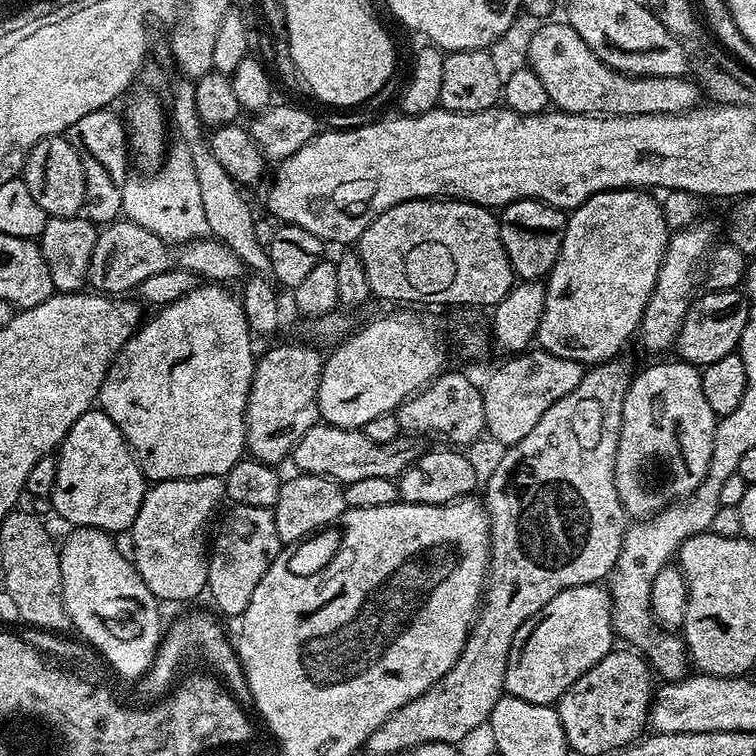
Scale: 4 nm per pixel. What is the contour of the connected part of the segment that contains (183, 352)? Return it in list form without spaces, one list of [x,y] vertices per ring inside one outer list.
[[[212,286],[209,292],[197,290],[188,292],[184,296],[179,296],[172,304],[166,304],[163,308],[155,313],[153,320],[145,319],[137,328],[136,333],[125,342],[122,350],[112,359],[112,363],[108,365],[108,373],[100,387],[100,395],[98,397],[99,411],[105,412],[110,418],[110,422],[114,422],[114,426],[118,426],[118,430],[122,430],[122,434],[126,438],[128,445],[132,447],[132,453],[136,455],[136,460],[140,464],[140,468],[144,471],[145,477],[149,481],[159,482],[161,480],[196,480],[199,476],[219,476],[224,478],[237,462],[245,455],[246,445],[246,422],[244,421],[244,411],[246,410],[246,402],[250,394],[250,386],[252,385],[252,375],[256,369],[257,353],[252,353],[253,333],[248,327],[248,319],[244,313],[244,307],[240,305],[239,299],[235,295],[232,296],[228,292],[223,292],[223,287]]]

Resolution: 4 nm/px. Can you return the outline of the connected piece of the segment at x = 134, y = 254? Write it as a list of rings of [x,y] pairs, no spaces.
[[[121,218],[99,229],[94,242],[94,254],[90,254],[88,284],[100,294],[128,294],[131,288],[132,291],[139,289],[146,278],[151,278],[153,274],[162,274],[162,270],[171,268],[193,272],[198,278],[206,276],[212,280],[210,282],[239,281],[246,272],[238,254],[234,254],[230,246],[218,239],[205,238],[173,246],[150,230],[136,225],[134,221]]]

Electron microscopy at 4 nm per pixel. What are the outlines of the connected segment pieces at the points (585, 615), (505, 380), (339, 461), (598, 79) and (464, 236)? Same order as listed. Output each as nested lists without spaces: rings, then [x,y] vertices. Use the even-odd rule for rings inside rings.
[[[583,584],[567,588],[558,593],[538,614],[526,618],[522,626],[518,626],[518,634],[514,634],[514,642],[508,651],[508,661],[506,662],[506,678],[504,679],[504,690],[507,695],[514,698],[522,698],[526,702],[535,704],[555,705],[561,694],[590,666],[602,662],[606,654],[613,651],[614,629],[612,627],[612,598],[608,595],[607,587],[600,584]]]
[[[525,350],[519,354],[512,354],[501,368],[496,368],[488,376],[488,381],[483,381],[482,391],[484,393],[484,426],[487,435],[493,436],[500,443],[500,446],[511,446],[522,442],[534,426],[538,426],[538,421],[542,419],[542,414],[558,402],[558,398],[566,398],[578,382],[582,382],[586,371],[585,365],[574,362],[570,358],[558,358],[558,354],[550,354],[543,350]]]
[[[323,422],[316,424],[294,446],[290,457],[301,473],[306,476],[325,476],[341,486],[358,482],[361,478],[398,478],[416,461],[417,449],[407,444],[407,439],[392,440],[388,444],[379,444],[366,438],[363,430],[336,428]]]
[[[544,22],[530,40],[527,67],[538,74],[546,86],[549,101],[559,111],[602,116],[641,116],[642,114],[678,114],[701,107],[702,90],[684,76],[633,76],[617,72],[591,52],[567,22]]]
[[[433,198],[431,200],[407,200],[398,206],[390,206],[366,230],[358,241],[358,255],[362,266],[366,270],[366,282],[370,282],[370,290],[375,299],[380,300],[417,300],[420,304],[488,304],[494,306],[506,298],[506,294],[512,289],[514,273],[510,266],[510,258],[502,246],[500,237],[499,219],[489,209],[480,204],[472,204],[469,200],[454,200],[451,198]]]

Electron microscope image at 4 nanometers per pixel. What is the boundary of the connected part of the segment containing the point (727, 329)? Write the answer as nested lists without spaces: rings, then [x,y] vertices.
[[[708,290],[705,293],[705,296],[697,295],[693,299],[676,335],[674,352],[685,364],[703,366],[710,362],[718,362],[718,358],[733,355],[740,347],[742,330],[746,330],[748,302],[739,291]]]

